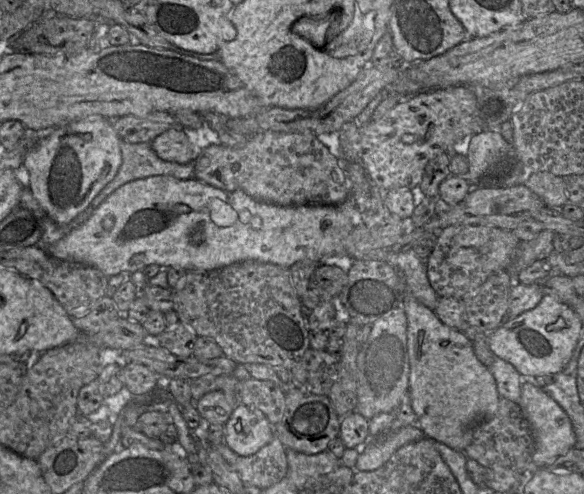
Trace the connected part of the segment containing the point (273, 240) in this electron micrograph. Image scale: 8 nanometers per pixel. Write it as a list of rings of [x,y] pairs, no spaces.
[[[150,176],[128,182],[113,191],[100,203],[87,221],[81,226],[73,229],[55,244],[48,246],[47,250],[56,259],[93,266],[107,277],[114,276],[121,272],[133,273],[139,270],[143,271],[143,269],[152,264],[157,264],[162,268],[173,267],[186,271],[211,271],[235,263],[257,261],[290,268],[296,262],[303,260],[324,263],[326,258],[345,255],[345,240],[358,224],[361,224],[359,214],[355,202],[350,195],[344,202],[337,206],[280,206],[255,200],[241,190],[224,191],[195,178],[180,180],[171,176]]]

